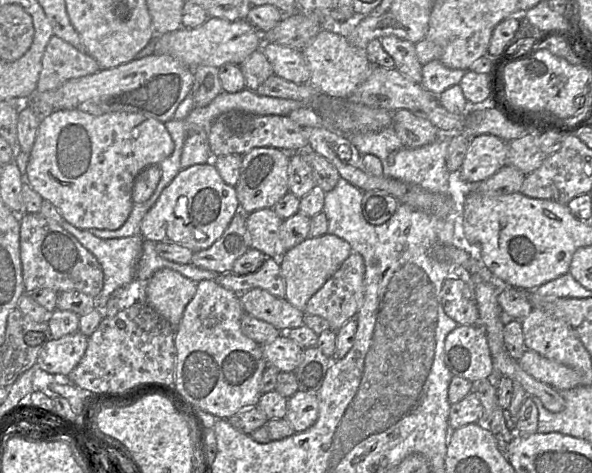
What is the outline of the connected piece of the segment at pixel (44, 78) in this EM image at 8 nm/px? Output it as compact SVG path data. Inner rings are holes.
M53 35L42 57L36 92L54 90L70 79L91 75L99 70L100 65L85 51Z

